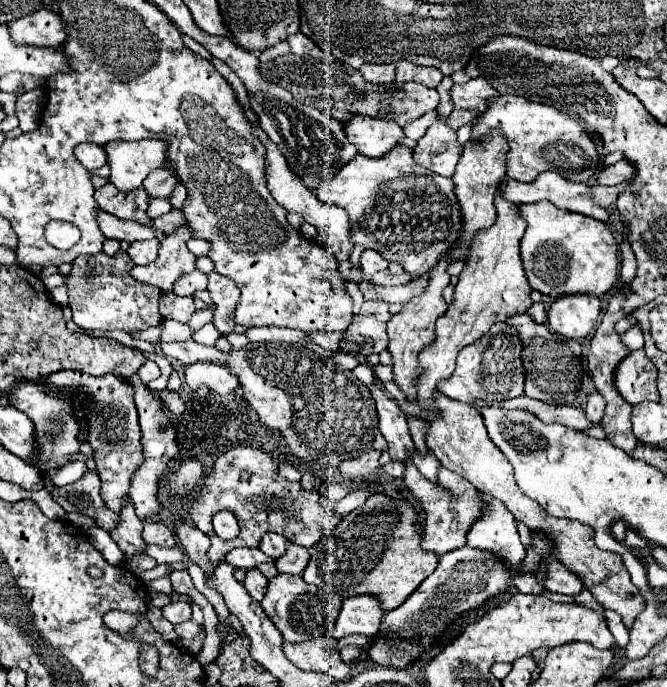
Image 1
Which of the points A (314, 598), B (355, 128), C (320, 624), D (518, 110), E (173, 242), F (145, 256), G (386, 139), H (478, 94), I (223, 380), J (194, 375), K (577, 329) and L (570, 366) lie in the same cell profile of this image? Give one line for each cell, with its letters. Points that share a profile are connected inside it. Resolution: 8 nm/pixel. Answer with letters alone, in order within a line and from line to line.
A C
B G
D
E
F
H
I J
K
L

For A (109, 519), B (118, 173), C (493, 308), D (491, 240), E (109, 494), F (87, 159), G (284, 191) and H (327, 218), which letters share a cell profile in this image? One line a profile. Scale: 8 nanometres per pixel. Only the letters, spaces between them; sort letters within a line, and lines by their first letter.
A
B
C D
E
F
G H

